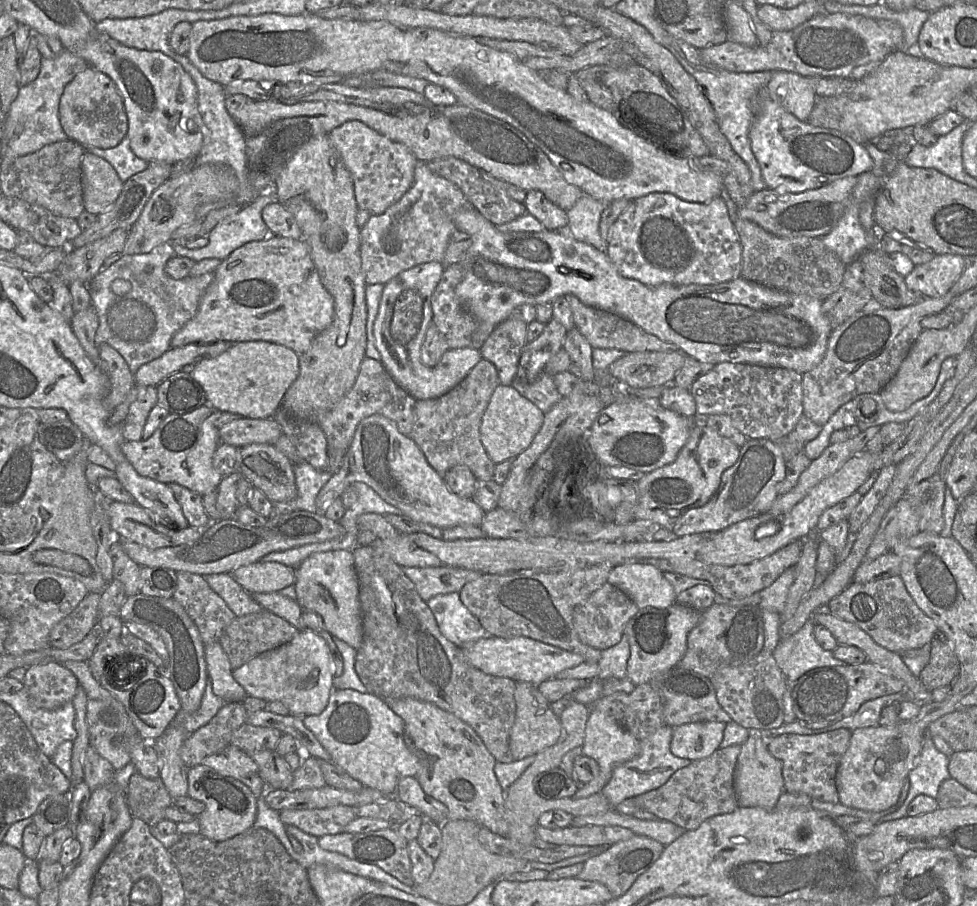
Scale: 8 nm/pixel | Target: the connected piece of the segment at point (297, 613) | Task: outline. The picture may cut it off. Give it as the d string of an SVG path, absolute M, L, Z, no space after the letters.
M263 592L251 594L255 602L272 613L282 617L297 630L306 628L302 622L302 607L296 601L278 592Z

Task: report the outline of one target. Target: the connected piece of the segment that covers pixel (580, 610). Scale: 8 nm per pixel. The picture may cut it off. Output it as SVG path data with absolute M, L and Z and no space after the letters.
M606 582L573 611L573 626L580 641L601 651L618 644L627 622L639 607L620 589Z

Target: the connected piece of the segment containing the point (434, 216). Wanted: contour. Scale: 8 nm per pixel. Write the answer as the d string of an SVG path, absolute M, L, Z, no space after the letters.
M418 161L411 188L383 214L371 215L360 229L360 254L366 285L385 285L401 272L419 264L443 263L450 238L458 231L454 215L469 205L454 183L435 174L428 162Z

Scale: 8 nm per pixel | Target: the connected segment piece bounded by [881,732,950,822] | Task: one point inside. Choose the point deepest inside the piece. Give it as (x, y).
(931, 769)

